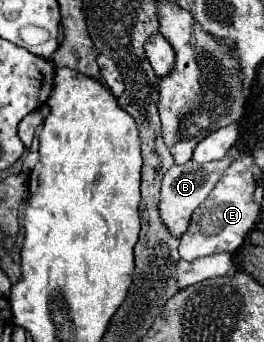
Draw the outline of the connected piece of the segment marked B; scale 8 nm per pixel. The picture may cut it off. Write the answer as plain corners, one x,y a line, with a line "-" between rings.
223,158
217,162
207,162
207,164
197,164
195,160
189,160
183,166
171,166
167,170
167,174
163,176
163,186
161,186
161,216
165,220
165,224
171,228
171,232
179,238
189,224
191,214
207,200
207,196
211,194
211,190
215,188
215,184
219,182
219,178
223,176
227,164
231,162
231,158

